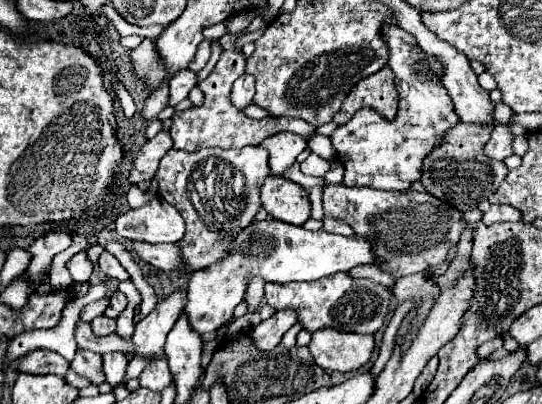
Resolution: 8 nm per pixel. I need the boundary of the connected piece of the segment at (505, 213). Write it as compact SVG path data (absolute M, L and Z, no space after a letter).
M491 206L485 214L483 214L483 222L485 224L497 224L497 222L519 222L521 220L521 212L513 206Z

